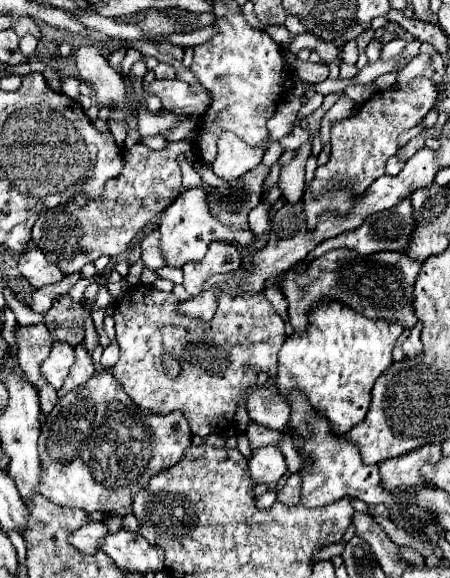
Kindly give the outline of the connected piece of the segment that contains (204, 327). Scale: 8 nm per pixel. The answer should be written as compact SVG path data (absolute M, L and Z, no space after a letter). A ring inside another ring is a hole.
M136 286L126 290L118 300L114 320L116 340L120 344L120 360L112 368L116 382L134 404L144 410L154 414L180 410L186 416L192 434L204 438L208 434L224 432L234 420L240 392L254 392L258 388L256 376L260 372L268 374L264 386L276 388L274 378L278 352L284 344L284 320L274 312L262 292L220 296L216 316L212 322L204 324L202 320L180 316L172 294L152 290L150 286ZM162 354L172 354L181 360L181 372L176 378L165 372Z

